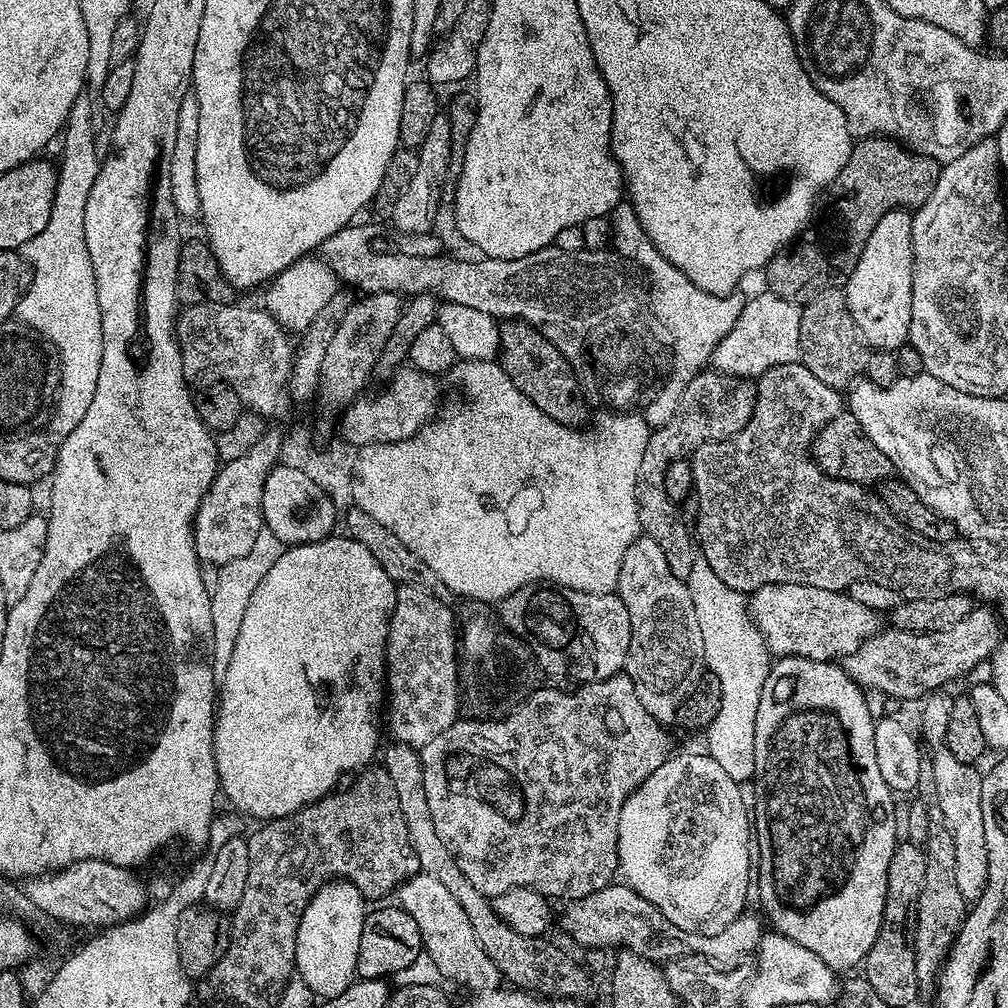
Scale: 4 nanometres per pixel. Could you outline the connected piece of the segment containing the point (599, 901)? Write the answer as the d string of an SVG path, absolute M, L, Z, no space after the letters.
M624 882L610 883L586 898L565 903L563 908L564 913L561 916L559 913L558 924L560 920L561 930L574 943L581 944L584 948L619 949L623 946L627 951L653 962L667 962L693 954L712 962L732 960L747 952L748 955L755 953L766 931L765 925L760 925L759 915L742 914L720 932L701 934L692 930L688 933L682 925L675 924L670 917L664 916L660 909L663 907L659 903L649 900L647 895Z

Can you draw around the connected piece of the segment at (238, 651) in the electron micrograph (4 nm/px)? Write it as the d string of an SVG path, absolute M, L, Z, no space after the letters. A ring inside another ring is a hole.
M333 534L318 542L285 547L282 558L278 558L278 562L274 562L274 566L270 566L270 570L262 574L262 582L258 582L258 587L254 589L254 595L246 606L242 627L238 629L238 642L234 642L234 654L230 654L230 662L218 684L218 703L212 726L212 749L220 775L220 792L223 799L225 796L233 804L231 807L237 813L245 817L257 816L257 821L260 822L289 816L299 808L305 808L315 800L329 795L341 783L339 780L343 772L348 772L351 768L360 770L373 763L372 755L375 752L377 755L382 744L380 726L382 730L382 703L386 698L388 624L392 621L392 611L396 605L397 587L390 574L386 574L386 570L378 566L378 558L374 558L374 554L370 554L370 550L362 546L362 542L347 534Z

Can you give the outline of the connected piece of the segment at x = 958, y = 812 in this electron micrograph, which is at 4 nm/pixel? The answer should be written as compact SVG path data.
M946 746L939 747L931 757L934 768L940 768L940 760L944 760L944 768L948 768L948 776L944 776L944 772L940 772L940 776L934 776L936 784L940 784L936 786L938 801L942 814L944 814L945 824L954 838L956 886L966 901L974 902L981 896L988 880L985 827L982 819L981 782L983 775L975 765L959 762L954 754L950 754Z

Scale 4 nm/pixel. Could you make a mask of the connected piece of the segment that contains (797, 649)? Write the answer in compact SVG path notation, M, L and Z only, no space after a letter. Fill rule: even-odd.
M771 584L751 593L753 622L761 631L773 657L801 656L807 660L835 661L856 652L863 640L881 631L881 613L848 595L809 584Z

